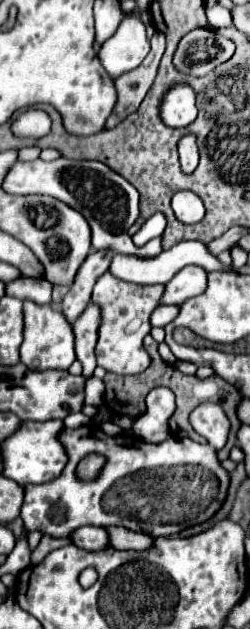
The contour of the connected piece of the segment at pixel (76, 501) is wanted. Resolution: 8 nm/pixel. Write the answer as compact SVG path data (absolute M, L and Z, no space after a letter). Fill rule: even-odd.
M200 403L190 413L190 423L192 423L196 433L200 433L202 437L208 439L208 445L200 445L200 443L194 443L190 439L176 439L176 437L170 437L162 443L146 443L132 433L108 437L94 423L88 423L84 427L78 427L78 429L64 429L60 439L62 439L62 445L66 447L68 463L66 463L62 475L58 479L54 479L54 483L24 487L24 503L20 509L20 517L24 519L24 527L28 531L38 529L50 537L68 537L74 529L78 529L82 525L94 525L94 527L122 525L130 531L144 531L146 535L158 537L158 535L176 535L186 527L192 527L196 523L210 519L222 507L222 503L226 499L226 489L230 483L228 471L224 471L220 467L220 461L216 457L216 451L226 445L230 423L228 423L222 407L216 403ZM92 451L106 455L108 461L104 465L104 471L94 481L78 481L78 477L74 475L72 469L78 465L82 455L88 455ZM150 469L158 469L158 475L156 477L134 477L134 473L150 471Z

